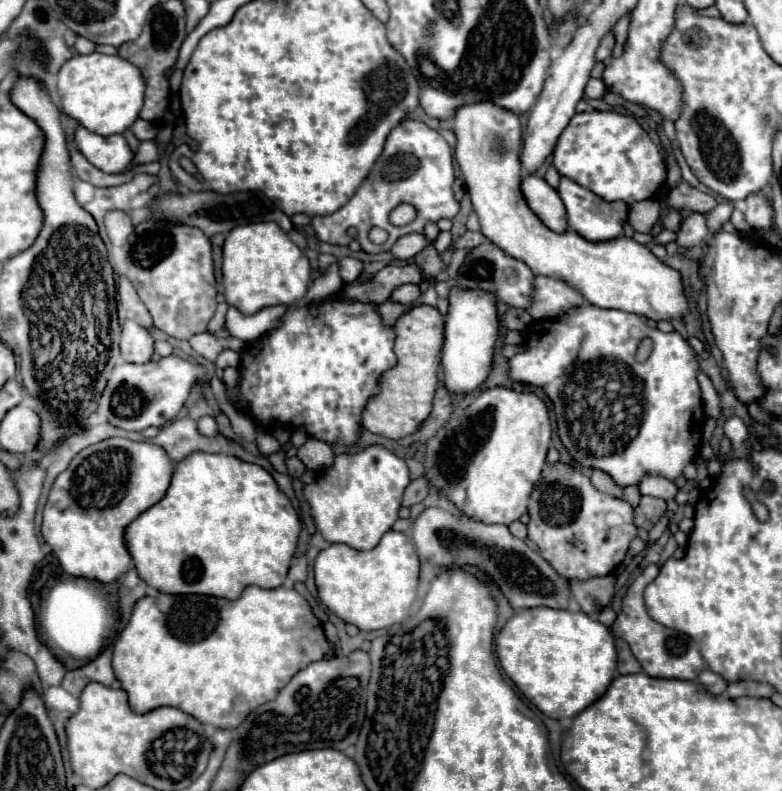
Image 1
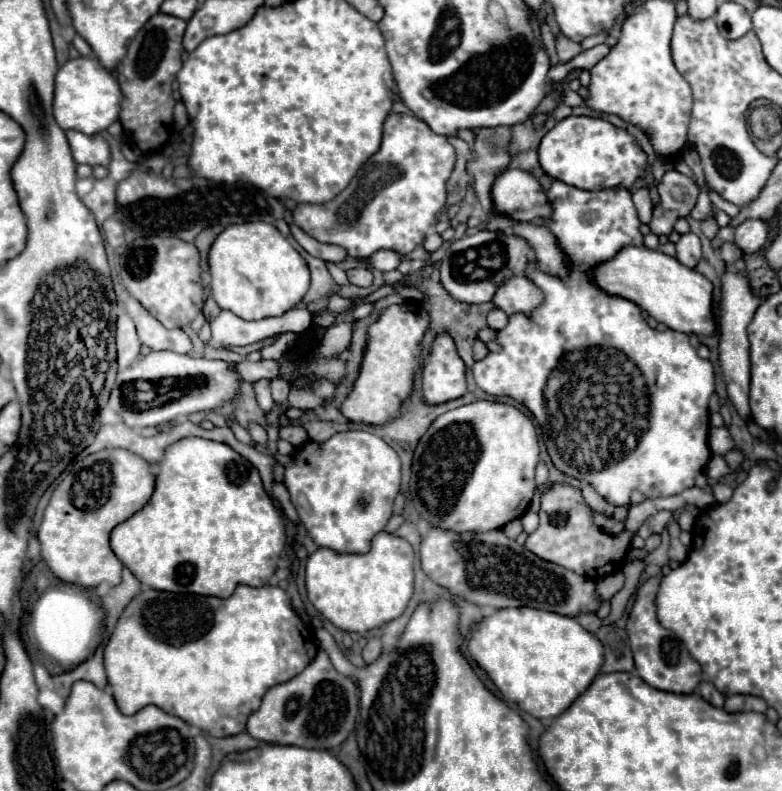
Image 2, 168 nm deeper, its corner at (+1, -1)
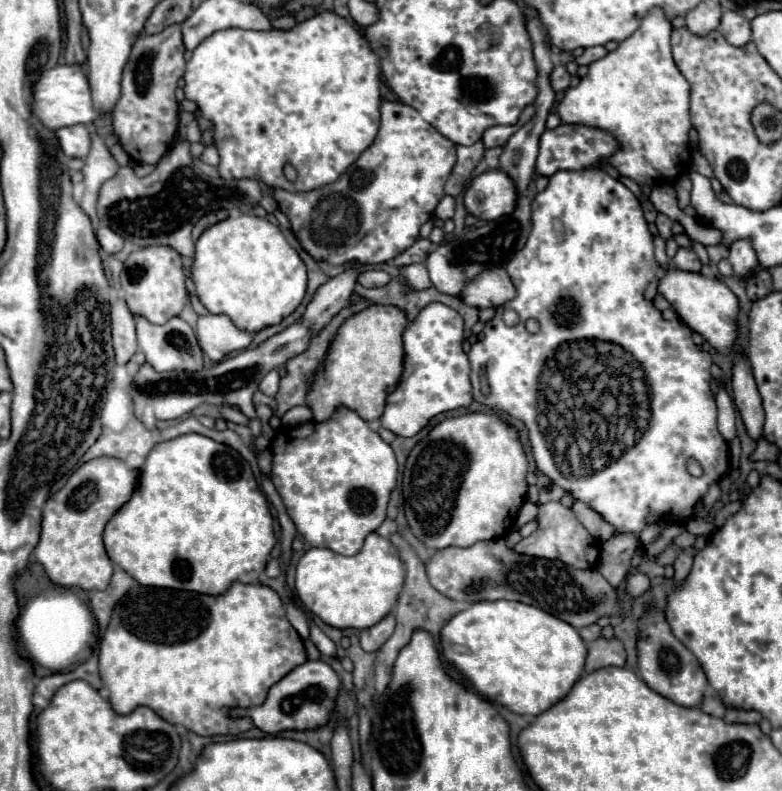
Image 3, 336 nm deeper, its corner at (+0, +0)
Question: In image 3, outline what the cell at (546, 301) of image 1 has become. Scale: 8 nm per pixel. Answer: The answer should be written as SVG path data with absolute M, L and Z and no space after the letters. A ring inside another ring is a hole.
M503 267L485 269L475 279L465 283L461 291L461 299L465 305L485 309L485 307L499 307L501 303L513 299L513 283Z

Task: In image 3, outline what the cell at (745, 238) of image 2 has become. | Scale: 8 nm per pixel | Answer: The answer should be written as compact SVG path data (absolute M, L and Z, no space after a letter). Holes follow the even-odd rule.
M735 241L731 247L729 247L729 263L733 267L733 277L737 279L743 279L747 277L749 273L753 273L759 265L757 261L757 255L755 251L751 249L749 241Z

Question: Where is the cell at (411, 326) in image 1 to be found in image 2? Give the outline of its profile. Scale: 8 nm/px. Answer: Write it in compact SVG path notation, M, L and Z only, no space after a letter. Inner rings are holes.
M388 306L380 320L370 326L370 340L368 348L364 352L362 368L358 374L358 380L354 384L354 390L342 404L342 414L352 422L364 422L374 426L390 424L398 418L398 412L404 402L412 396L414 390L414 370L418 364L420 354L420 342L430 326L430 314L424 308L406 308L402 306Z

